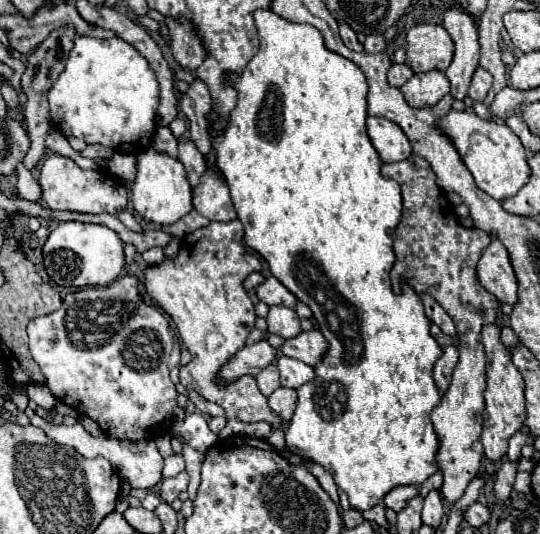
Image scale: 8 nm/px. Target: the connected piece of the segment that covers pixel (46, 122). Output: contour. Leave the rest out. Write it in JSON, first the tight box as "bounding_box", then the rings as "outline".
{"bounding_box":[21,27,75,171],"outline":[[[61,27],[55,29],[31,55],[27,61],[27,71],[21,77],[21,87],[27,95],[27,103],[25,103],[25,119],[27,119],[27,133],[31,137],[31,147],[23,159],[23,165],[31,171],[35,169],[45,153],[47,153],[47,145],[45,145],[45,137],[51,131],[51,117],[49,117],[49,103],[47,103],[47,91],[51,89],[51,85],[55,83],[55,79],[59,77],[59,73],[63,71],[63,63],[67,61],[67,55],[73,47],[73,39],[75,39],[75,29],[73,27]]]}

